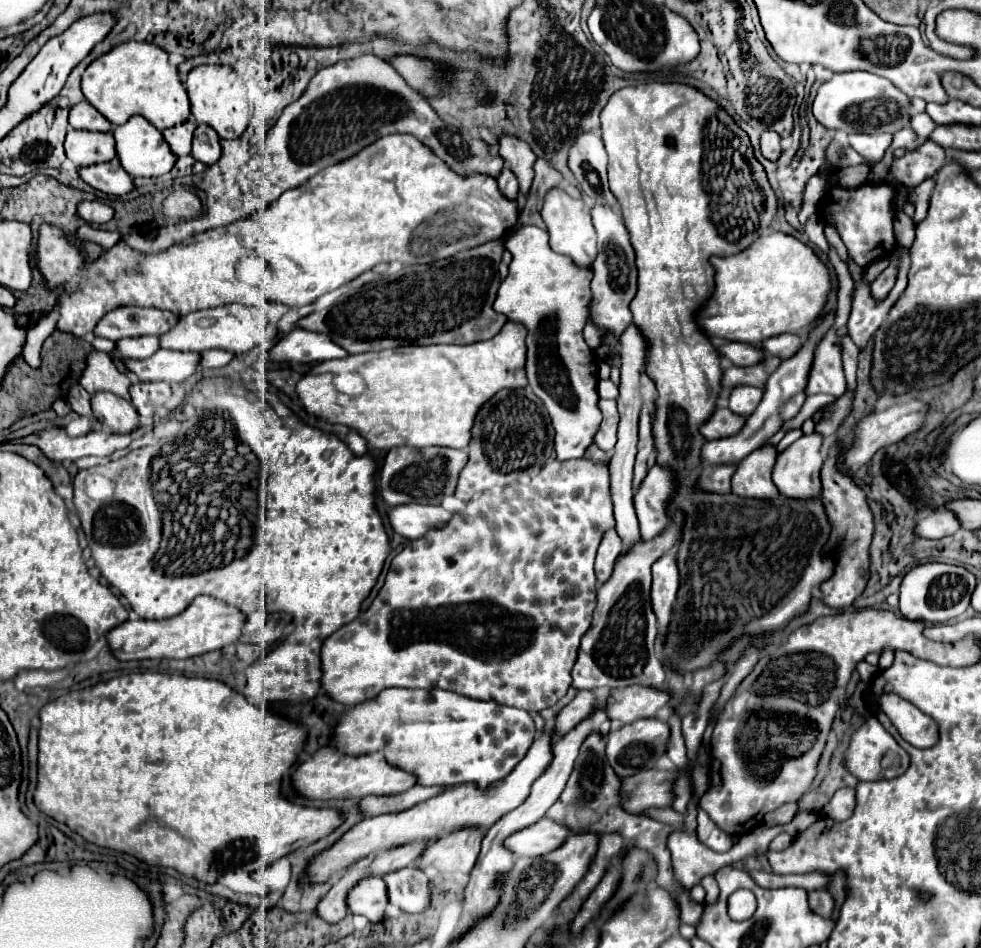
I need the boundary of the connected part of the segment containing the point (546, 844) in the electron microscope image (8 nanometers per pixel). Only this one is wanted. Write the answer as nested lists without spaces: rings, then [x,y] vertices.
[[[544,817],[536,825],[508,837],[506,847],[518,857],[540,857],[560,847],[568,835],[568,827]]]

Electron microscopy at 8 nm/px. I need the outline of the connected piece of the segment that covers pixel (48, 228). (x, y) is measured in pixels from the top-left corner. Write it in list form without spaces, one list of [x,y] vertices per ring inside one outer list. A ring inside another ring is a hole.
[[[388,135],[388,137],[382,137],[382,139],[378,139],[378,141],[376,141],[376,143],[372,143],[372,145],[370,145],[370,147],[366,147],[366,149],[362,149],[362,151],[360,151],[360,153],[358,153],[358,155],[354,155],[354,157],[350,157],[350,159],[346,159],[346,161],[342,161],[342,163],[336,163],[336,165],[330,165],[330,167],[326,167],[326,169],[324,169],[324,171],[320,171],[320,173],[318,173],[318,175],[314,175],[314,177],[312,177],[312,179],[308,179],[308,181],[306,181],[306,183],[304,183],[304,185],[300,185],[300,187],[296,187],[296,189],[288,189],[288,191],[286,191],[286,193],[282,193],[282,195],[280,195],[280,197],[278,197],[278,199],[276,199],[276,201],[274,201],[274,203],[272,203],[272,205],[270,205],[270,207],[266,207],[266,209],[264,209],[264,211],[260,211],[260,213],[252,213],[252,215],[248,215],[248,217],[244,217],[244,219],[240,219],[240,221],[236,221],[236,223],[230,223],[230,225],[224,225],[224,227],[216,227],[216,229],[210,229],[210,231],[204,231],[204,233],[200,233],[200,235],[194,235],[194,237],[192,237],[192,239],[186,239],[186,241],[180,241],[180,243],[176,243],[176,245],[172,245],[172,247],[170,247],[170,249],[164,249],[164,251],[160,251],[160,253],[148,253],[148,255],[146,255],[146,253],[140,253],[140,251],[134,251],[134,249],[132,249],[132,247],[128,247],[128,245],[126,245],[126,243],[124,243],[124,241],[118,241],[118,243],[116,243],[116,245],[114,245],[114,247],[112,247],[112,249],[108,249],[108,251],[104,251],[104,253],[102,253],[102,255],[100,255],[100,257],[98,257],[98,259],[96,259],[96,261],[88,261],[88,259],[86,259],[86,257],[84,257],[84,255],[82,255],[82,249],[80,249],[80,247],[76,247],[76,245],[74,245],[74,243],[70,243],[70,241],[68,241],[68,237],[66,237],[66,233],[64,233],[64,231],[60,231],[60,229],[58,229],[58,227],[52,227],[52,225],[50,225],[50,223],[44,223],[44,225],[40,225],[40,233],[38,233],[38,241],[36,241],[36,265],[38,265],[38,271],[40,271],[40,273],[42,273],[42,277],[44,277],[44,281],[46,281],[46,287],[48,287],[48,289],[52,289],[52,291],[54,291],[54,289],[56,289],[56,287],[62,287],[62,289],[64,289],[64,295],[60,295],[60,297],[58,297],[58,305],[60,305],[60,309],[58,309],[58,313],[60,313],[60,317],[58,317],[58,321],[56,321],[56,329],[58,329],[58,331],[64,331],[64,333],[72,333],[72,335],[76,335],[76,337],[88,337],[88,335],[90,335],[90,333],[92,333],[92,329],[94,329],[94,327],[96,327],[96,323],[98,323],[98,321],[100,321],[100,319],[102,319],[102,317],[104,317],[104,315],[106,315],[106,313],[108,313],[108,311],[114,311],[114,309],[118,309],[118,307],[126,307],[126,305],[132,305],[132,307],[154,307],[154,309],[162,309],[162,311],[170,311],[170,313],[174,313],[174,315],[176,315],[176,317],[180,317],[180,315],[188,315],[188,313],[190,313],[190,311],[200,311],[200,309],[208,309],[208,307],[222,307],[222,305],[228,305],[228,303],[240,303],[240,305],[246,305],[246,307],[258,307],[258,305],[264,305],[264,303],[282,303],[282,305],[288,305],[288,307],[290,307],[290,309],[294,309],[294,307],[304,307],[304,305],[310,305],[310,303],[314,303],[314,301],[316,301],[316,299],[318,299],[318,297],[322,297],[322,295],[324,295],[324,293],[330,293],[330,291],[334,291],[334,289],[338,289],[338,287],[340,287],[340,285],[346,285],[346,283],[350,283],[350,281],[352,281],[352,279],[356,279],[356,277],[358,277],[358,275],[362,275],[362,273],[364,273],[364,271],[368,271],[368,269],[372,269],[372,267],[374,267],[374,265],[378,265],[378,263],[382,263],[382,261],[386,261],[386,263],[390,263],[390,261],[402,261],[402,263],[412,263],[412,261],[414,261],[414,259],[416,259],[416,253],[414,253],[414,241],[416,241],[416,239],[414,239],[414,231],[416,231],[416,229],[418,229],[418,227],[420,227],[420,225],[422,225],[422,223],[428,223],[428,221],[432,221],[432,219],[434,219],[434,217],[436,217],[436,215],[438,215],[438,213],[446,213],[446,211],[452,211],[452,209],[458,209],[458,207],[462,207],[462,203],[464,203],[464,207],[466,207],[466,209],[470,209],[470,211],[472,211],[472,213],[478,213],[478,221],[476,221],[476,227],[474,227],[474,221],[472,221],[472,225],[470,225],[470,227],[472,227],[472,229],[474,229],[474,233],[468,233],[468,235],[460,235],[460,237],[446,237],[446,239],[448,239],[448,241],[456,241],[456,243],[450,243],[450,245],[454,245],[454,247],[456,247],[456,253],[458,253],[458,251],[464,251],[464,249],[470,249],[470,247],[478,247],[478,245],[482,245],[482,243],[488,243],[488,241],[492,241],[492,239],[498,239],[498,237],[500,237],[500,235],[502,235],[502,233],[506,233],[506,231],[508,231],[508,229],[512,229],[512,227],[514,227],[514,225],[516,225],[516,219],[518,219],[518,213],[516,213],[516,203],[512,203],[512,201],[508,201],[508,199],[504,199],[504,195],[502,195],[502,193],[500,193],[500,189],[498,189],[498,183],[496,183],[496,179],[492,179],[492,177],[486,177],[486,175],[470,175],[470,177],[460,177],[460,175],[456,175],[456,173],[454,173],[454,171],[452,171],[452,169],[450,169],[450,167],[448,167],[448,165],[444,165],[444,161],[440,161],[440,159],[438,159],[438,157],[436,157],[436,155],[434,155],[434,153],[432,153],[432,151],[430,151],[430,149],[428,149],[428,147],[426,147],[426,145],[422,145],[422,143],[420,143],[420,141],[416,141],[416,137],[412,137],[412,135]],[[258,259],[260,259],[260,261],[262,261],[262,263],[258,263],[258,265],[262,265],[262,267],[246,267],[246,269],[244,269],[244,263],[246,263],[246,261],[258,261]]]

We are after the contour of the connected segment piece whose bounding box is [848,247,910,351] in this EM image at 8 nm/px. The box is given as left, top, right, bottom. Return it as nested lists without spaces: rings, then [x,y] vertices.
[[[900,247],[900,251],[902,251],[902,263],[900,263],[896,285],[882,301],[876,301],[872,297],[870,287],[863,277],[862,268],[852,261],[848,261],[851,277],[858,285],[856,299],[852,301],[852,313],[850,313],[850,319],[848,319],[848,329],[850,329],[852,341],[856,343],[856,347],[860,351],[874,337],[874,333],[880,329],[880,323],[884,321],[884,317],[888,315],[892,305],[896,303],[902,295],[902,291],[906,289],[906,273],[908,273],[908,267],[910,267],[910,259],[908,259],[908,249]]]

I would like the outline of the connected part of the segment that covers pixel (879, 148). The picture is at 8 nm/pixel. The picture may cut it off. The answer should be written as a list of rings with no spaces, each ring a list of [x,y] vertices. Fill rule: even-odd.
[[[850,135],[850,147],[860,153],[866,161],[880,161],[884,157],[884,151],[892,143],[892,135]]]

